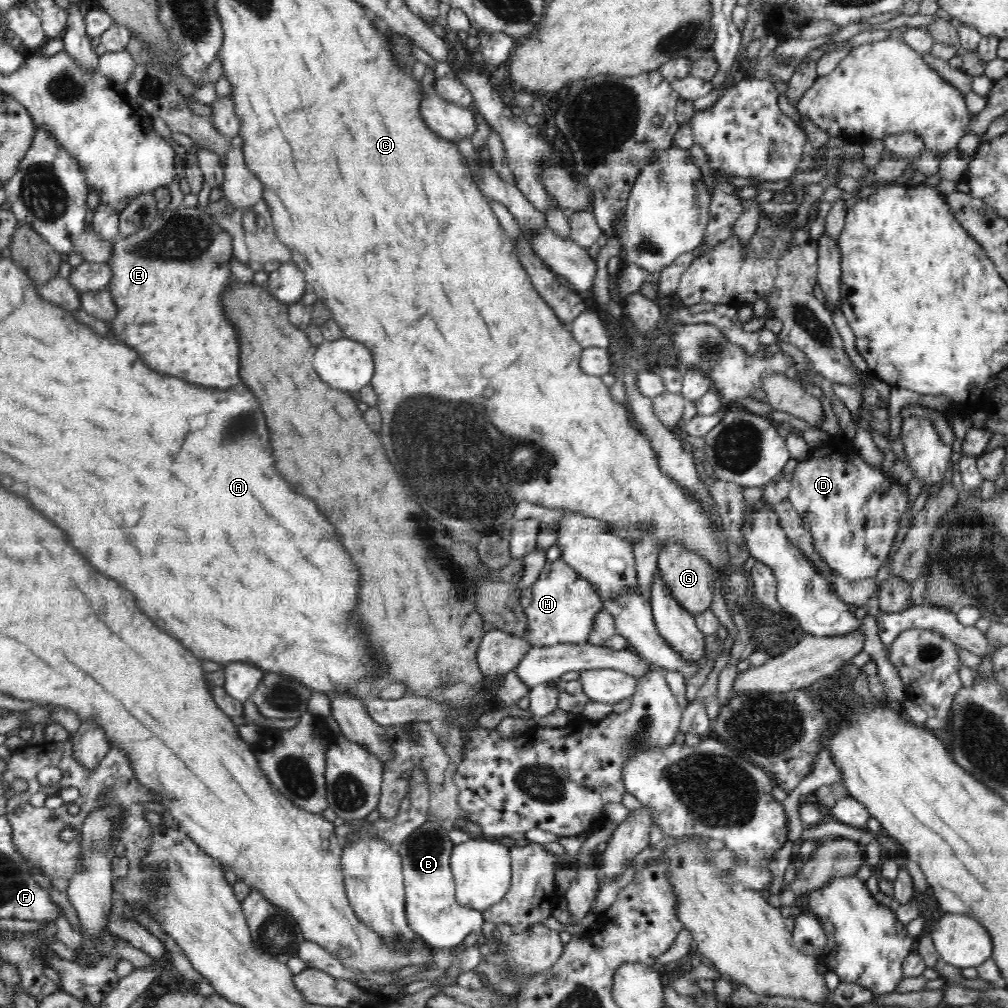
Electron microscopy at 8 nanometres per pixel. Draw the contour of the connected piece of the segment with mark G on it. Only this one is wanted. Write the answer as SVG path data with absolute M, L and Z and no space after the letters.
M669 543L660 549L657 565L659 580L686 612L696 616L710 610L715 595L714 577L711 576L710 564L703 561L702 557L684 551L684 547L676 543Z

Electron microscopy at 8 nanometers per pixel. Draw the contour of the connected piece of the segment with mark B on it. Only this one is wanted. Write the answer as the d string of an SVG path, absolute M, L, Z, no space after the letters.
M430 819L396 847L401 855L407 925L420 940L436 949L457 947L468 934L479 932L484 924L482 911L462 907L457 902L450 856L454 843L440 822Z

